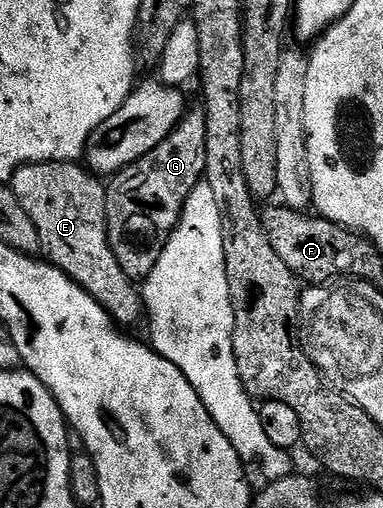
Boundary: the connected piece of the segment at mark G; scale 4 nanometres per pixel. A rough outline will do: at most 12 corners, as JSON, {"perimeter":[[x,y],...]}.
{"perimeter":[[204,108],[112,174],[109,246],[155,271],[207,167]]}

